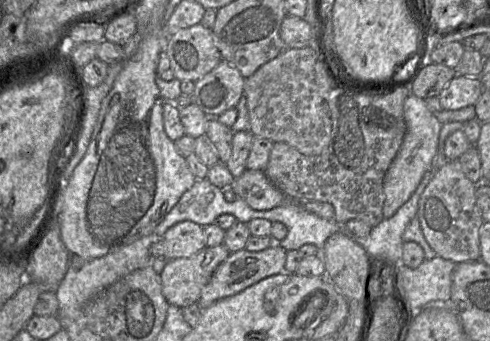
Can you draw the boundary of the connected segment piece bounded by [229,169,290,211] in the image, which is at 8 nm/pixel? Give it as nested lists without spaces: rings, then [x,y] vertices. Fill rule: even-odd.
[[[245,169],[229,187],[254,210],[270,210],[290,199],[259,170]]]

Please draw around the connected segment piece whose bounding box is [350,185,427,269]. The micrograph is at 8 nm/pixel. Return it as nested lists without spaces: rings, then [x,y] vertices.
[[[420,185],[409,200],[390,218],[372,227],[367,236],[350,236],[361,245],[378,269],[394,268],[402,264],[403,233],[416,216],[419,199],[427,185]]]

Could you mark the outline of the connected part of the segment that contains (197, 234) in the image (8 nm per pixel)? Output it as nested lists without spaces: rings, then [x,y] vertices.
[[[182,221],[170,227],[162,237],[165,259],[189,258],[206,247],[204,228],[192,221]]]

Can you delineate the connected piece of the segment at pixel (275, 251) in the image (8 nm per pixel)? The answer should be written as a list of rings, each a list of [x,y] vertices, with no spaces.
[[[277,243],[262,251],[248,251],[246,249],[230,253],[213,273],[210,281],[202,290],[197,304],[201,309],[206,309],[218,300],[234,296],[259,281],[285,273],[287,251]]]

